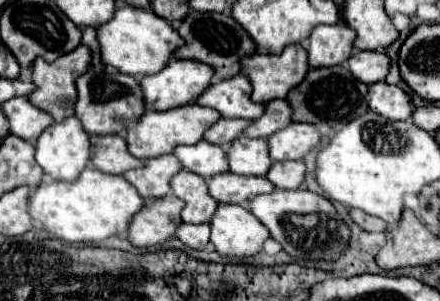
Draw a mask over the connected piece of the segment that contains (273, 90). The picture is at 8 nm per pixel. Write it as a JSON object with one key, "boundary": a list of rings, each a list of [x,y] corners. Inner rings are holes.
{"boundary":[[[289,44],[281,54],[253,54],[241,60],[243,74],[253,82],[253,100],[269,102],[285,98],[305,78],[309,70],[307,50]]]}

